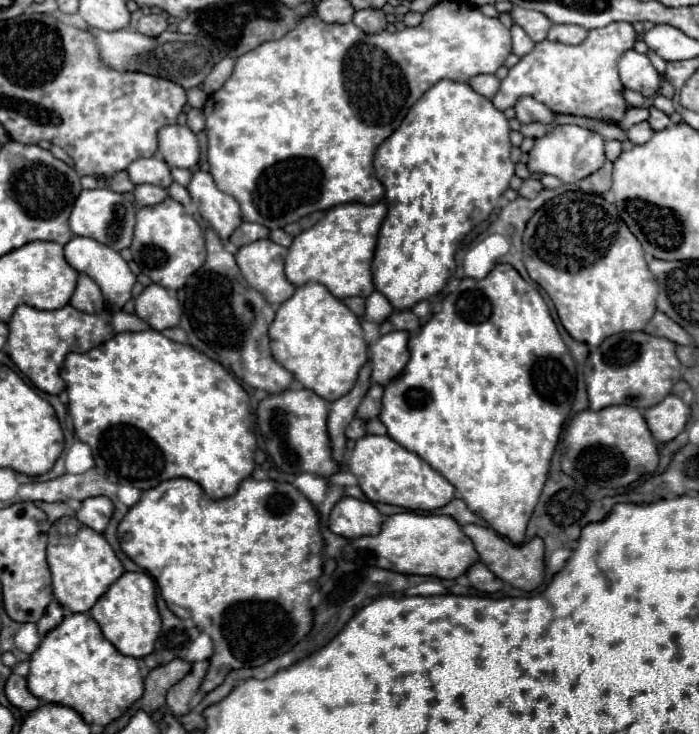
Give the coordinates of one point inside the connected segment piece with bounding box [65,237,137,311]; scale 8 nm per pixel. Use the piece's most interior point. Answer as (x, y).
(109, 270)

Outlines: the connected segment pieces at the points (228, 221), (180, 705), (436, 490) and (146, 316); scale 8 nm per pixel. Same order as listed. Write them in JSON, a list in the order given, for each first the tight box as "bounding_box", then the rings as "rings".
[{"bounding_box":[187,171,241,239],"rings":[[[195,171],[187,187],[191,201],[197,205],[201,217],[227,239],[241,223],[241,211],[233,197],[219,191],[213,177],[207,171]]]},{"bounding_box":[167,661,209,717],"rings":[[[199,661],[193,663],[191,671],[185,675],[185,679],[181,679],[177,685],[173,685],[167,693],[167,707],[171,709],[171,713],[175,717],[181,717],[189,711],[189,703],[193,699],[193,695],[199,691],[201,681],[205,679],[209,661]]]},{"bounding_box":[345,435,455,511],"rings":[[[365,435],[357,439],[345,465],[357,477],[361,491],[371,503],[389,503],[411,511],[433,511],[445,507],[455,497],[455,487],[443,475],[387,435]]]},{"bounding_box":[135,283,181,331],"rings":[[[151,283],[149,287],[145,287],[137,297],[135,297],[135,315],[139,319],[143,319],[149,327],[153,327],[155,331],[165,331],[171,327],[179,325],[179,317],[181,317],[181,305],[175,297],[169,297],[167,289],[161,285]]]}]

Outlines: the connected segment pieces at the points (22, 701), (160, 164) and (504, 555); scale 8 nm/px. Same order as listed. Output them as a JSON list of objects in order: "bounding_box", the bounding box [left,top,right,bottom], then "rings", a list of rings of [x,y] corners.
[{"bounding_box":[5,673,41,713],"rings":[[[15,673],[5,683],[5,695],[11,705],[19,707],[25,713],[29,713],[29,709],[37,709],[37,705],[41,705],[41,701],[27,691],[27,681]]]},{"bounding_box":[127,155,173,189],"rings":[[[159,155],[149,157],[149,159],[137,159],[137,161],[133,161],[127,167],[127,173],[129,173],[129,177],[131,177],[131,181],[135,185],[149,183],[149,185],[157,185],[157,187],[167,189],[173,183],[169,167],[165,165],[165,161],[161,161]]]},{"bounding_box":[461,525,543,591],"rings":[[[463,525],[461,529],[465,529],[465,535],[473,541],[479,557],[481,557],[481,563],[491,571],[495,573],[499,579],[503,579],[505,583],[521,589],[521,591],[535,591],[541,581],[543,581],[543,541],[541,539],[531,539],[529,543],[523,543],[523,545],[513,545],[509,543],[507,539],[499,537],[493,529],[489,527],[481,527],[481,525]]]}]

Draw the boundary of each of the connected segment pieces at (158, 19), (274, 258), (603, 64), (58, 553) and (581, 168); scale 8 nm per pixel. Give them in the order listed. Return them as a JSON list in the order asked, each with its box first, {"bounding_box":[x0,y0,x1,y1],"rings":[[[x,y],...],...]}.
[{"bounding_box":[137,13,167,37],"rings":[[[155,13],[143,15],[143,17],[139,19],[139,23],[137,23],[137,31],[143,33],[143,35],[147,35],[147,37],[157,37],[157,35],[161,35],[165,29],[167,29],[167,19],[161,17],[161,15],[155,15]]]},{"bounding_box":[235,239,295,305],"rings":[[[259,239],[243,245],[235,255],[245,281],[271,305],[281,305],[295,293],[295,285],[291,285],[283,273],[285,253],[287,249],[271,239]]]},{"bounding_box":[493,21,635,123],"rings":[[[623,21],[589,31],[589,37],[581,45],[563,45],[547,39],[539,41],[529,55],[521,57],[521,61],[509,69],[509,75],[503,79],[501,89],[493,97],[493,105],[505,111],[507,107],[513,107],[519,97],[529,95],[547,105],[553,113],[583,115],[617,123],[623,119],[627,109],[617,61],[625,51],[633,49],[633,43],[635,29]]]},{"bounding_box":[47,517,125,613],"rings":[[[63,517],[51,525],[47,563],[53,579],[53,595],[57,603],[71,613],[87,613],[97,603],[101,593],[105,593],[105,589],[109,589],[109,585],[113,585],[113,581],[125,573],[105,537],[79,523],[75,517]]]},{"bounding_box":[527,125,605,183],"rings":[[[559,125],[551,133],[535,141],[533,149],[529,151],[527,167],[531,173],[553,175],[563,183],[579,183],[585,177],[593,175],[597,169],[601,169],[603,163],[605,163],[603,137],[599,133],[593,133],[579,125]]]}]

